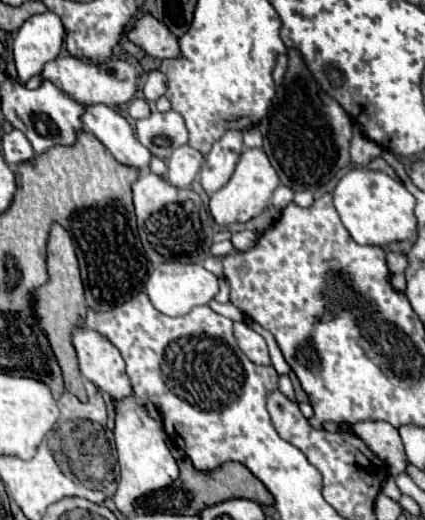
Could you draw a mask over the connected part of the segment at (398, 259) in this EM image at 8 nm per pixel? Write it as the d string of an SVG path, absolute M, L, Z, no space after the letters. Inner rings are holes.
M392 251L387 252L386 262L391 274L403 273L408 266L408 259L404 254Z

